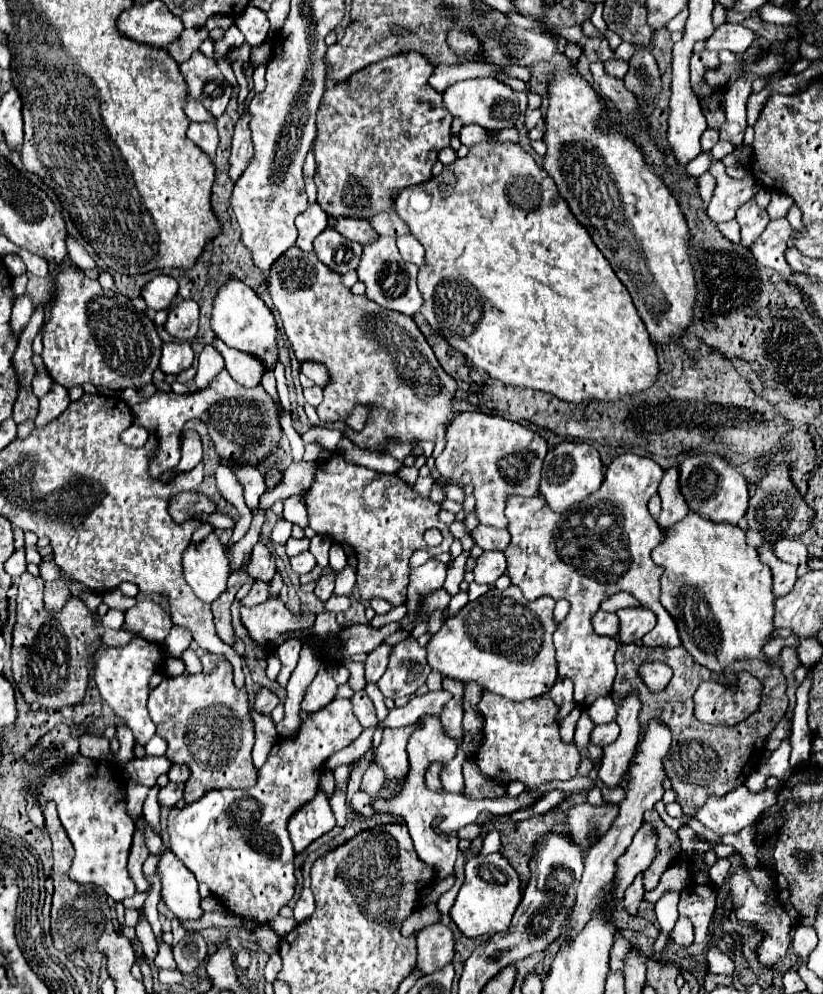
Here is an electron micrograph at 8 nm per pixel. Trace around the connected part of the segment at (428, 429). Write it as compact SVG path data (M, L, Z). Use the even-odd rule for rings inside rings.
M298 247L288 249L270 269L268 277L268 291L272 295L274 307L280 313L284 333L288 341L292 343L292 351L300 361L316 361L328 367L330 371L330 385L324 389L324 401L316 409L318 417L322 421L336 421L344 417L348 411L352 411L356 405L364 403L376 403L378 409L372 411L372 415L366 421L364 431L355 432L347 430L343 436L349 438L354 445L366 447L376 451L380 445L388 447L388 455L396 457L398 461L404 461L410 451L410 439L430 439L436 441L434 453L442 453L444 449L444 429L450 421L452 411L452 399L456 391L456 381L440 367L436 355L432 353L430 345L426 343L422 331L416 327L412 317L406 317L402 313L390 313L388 309L382 309L380 305L374 305L372 301L366 301L366 295L352 295L350 289L346 289L340 283L340 275L332 269L326 269L316 257L316 253L306 253ZM386 437L398 437L400 445L390 443Z

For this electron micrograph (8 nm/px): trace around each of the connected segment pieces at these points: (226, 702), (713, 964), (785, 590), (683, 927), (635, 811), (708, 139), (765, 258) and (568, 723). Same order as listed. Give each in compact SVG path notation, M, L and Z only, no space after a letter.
M220 661L210 673L164 677L150 693L148 711L156 725L156 735L168 743L166 757L190 769L190 777L184 783L186 805L198 801L210 789L248 789L256 785L256 767L250 757L254 747L250 701L246 689L234 687L228 661Z
M716 946L709 949L707 953L707 961L710 973L732 976L732 960L722 953Z
M762 545L760 547L760 559L770 567L772 571L772 593L774 597L784 597L792 591L796 583L796 565L784 563L774 557L772 545Z
M678 917L672 933L670 933L670 939L680 945L680 947L690 947L694 943L694 933L692 933L692 925L690 925L690 919L686 917Z
M650 721L648 731L644 741L638 745L636 751L636 765L630 767L630 785L626 789L626 799L620 803L620 813L616 817L616 821L612 823L612 827L608 829L608 833L598 841L598 845L594 845L586 855L584 855L584 873L580 879L580 885L576 889L576 903L574 907L568 911L566 921L560 929L560 937L546 949L546 959L544 959L544 973L550 971L550 963L554 961L556 953L560 951L560 947L568 941L572 941L590 921L592 911L598 905L598 895L600 891L614 879L614 871L616 871L616 859L624 853L624 849L630 845L634 833L642 827L642 813L646 809L652 809L656 801L662 799L664 787L662 781L666 779L666 775L662 773L662 757L668 753L670 749L670 729L666 729L666 725L662 725L660 721Z
M708 127L708 129L704 131L704 135L702 135L702 149L708 153L708 151L716 145L716 141L718 141L718 129Z
M782 217L776 221L770 221L768 227L762 231L762 235L748 247L750 253L754 255L754 259L764 265L770 267L774 271L778 271L778 275L792 287L796 287L794 275L790 265L784 259L784 251L786 251L786 243L792 235L792 227L790 223Z
M576 707L574 713L570 713L570 717L560 725L560 737L566 741L566 743L574 743L574 727L576 727L576 721L580 717L582 709Z

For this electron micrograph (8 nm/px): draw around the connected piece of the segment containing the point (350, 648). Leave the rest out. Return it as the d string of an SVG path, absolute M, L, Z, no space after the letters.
M388 623L380 629L372 629L370 625L354 625L348 629L342 629L342 653L344 655L356 655L356 653L370 653L376 649L388 635L400 629L400 623Z

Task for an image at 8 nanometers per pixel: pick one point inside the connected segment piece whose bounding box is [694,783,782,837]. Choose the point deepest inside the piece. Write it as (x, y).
(729, 814)

